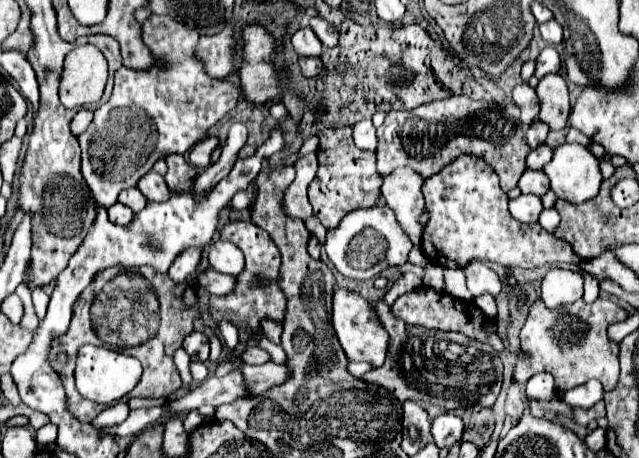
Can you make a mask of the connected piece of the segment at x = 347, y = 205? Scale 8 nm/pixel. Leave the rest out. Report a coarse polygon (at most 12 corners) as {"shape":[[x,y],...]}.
{"shape":[[350,128],[324,130],[308,186],[314,216],[334,228],[378,204],[374,152]]}

